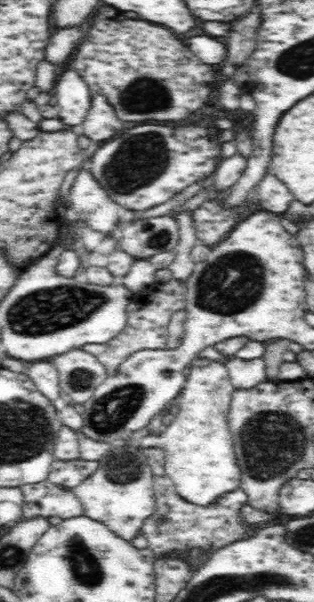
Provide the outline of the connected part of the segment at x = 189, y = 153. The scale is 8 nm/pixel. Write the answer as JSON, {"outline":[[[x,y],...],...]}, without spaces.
{"outline":[[[210,118],[185,126],[135,126],[101,144],[101,148],[86,159],[79,172],[89,171],[107,196],[122,207],[147,210],[167,202],[189,185],[205,181],[217,170],[223,159],[222,145],[218,143],[220,132]]]}

